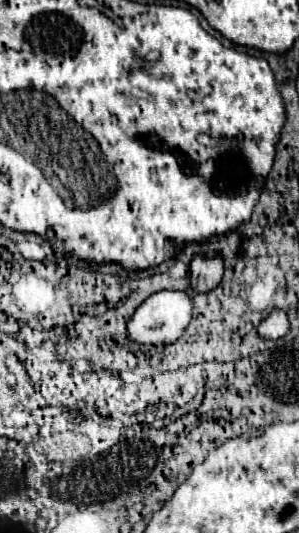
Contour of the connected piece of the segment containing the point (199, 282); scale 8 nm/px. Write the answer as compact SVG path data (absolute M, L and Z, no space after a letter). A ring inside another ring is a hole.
M221 254L197 256L193 258L189 272L191 272L191 288L195 292L209 292L223 278L223 256Z

